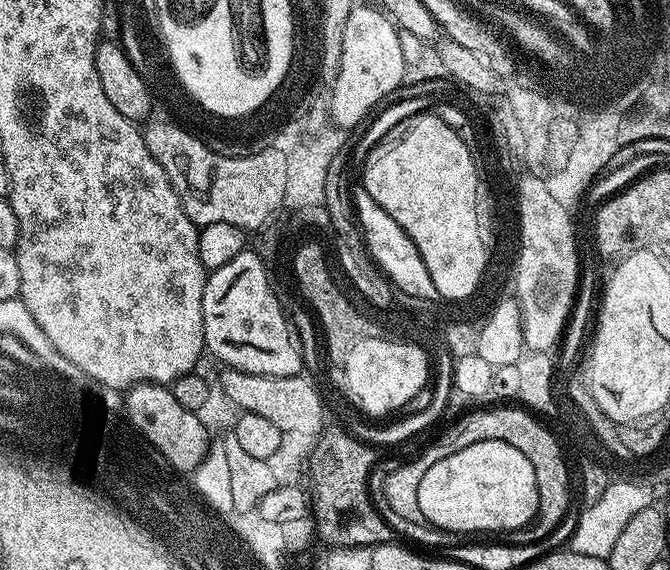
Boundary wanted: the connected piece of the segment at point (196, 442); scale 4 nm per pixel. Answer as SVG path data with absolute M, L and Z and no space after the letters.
M147 382L138 384L127 389L126 404L127 400L131 427L159 450L177 473L190 473L203 465L210 443L209 429L200 423L196 414L186 410L186 406L178 406L171 387Z

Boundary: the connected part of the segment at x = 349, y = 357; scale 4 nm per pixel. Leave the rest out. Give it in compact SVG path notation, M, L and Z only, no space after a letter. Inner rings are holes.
M383 335L366 338L350 348L343 357L344 384L352 395L352 400L368 416L391 417L418 390L429 387L429 353L416 348L401 347L398 338L384 340Z

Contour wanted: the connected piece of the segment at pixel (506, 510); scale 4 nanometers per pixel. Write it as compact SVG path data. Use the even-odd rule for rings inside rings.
M475 440L472 444L460 446L457 452L449 451L426 474L415 481L415 507L433 528L443 528L446 532L512 532L524 528L536 516L538 510L538 486L534 478L534 466L521 450L494 440Z

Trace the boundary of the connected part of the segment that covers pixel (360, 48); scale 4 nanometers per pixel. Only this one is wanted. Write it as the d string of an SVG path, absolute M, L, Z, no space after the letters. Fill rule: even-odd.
M353 7L346 19L342 48L344 56L343 72L335 83L336 116L344 124L363 125L369 119L368 111L379 100L387 101L392 91L404 80L406 67L402 42L399 41L398 28L379 7Z

